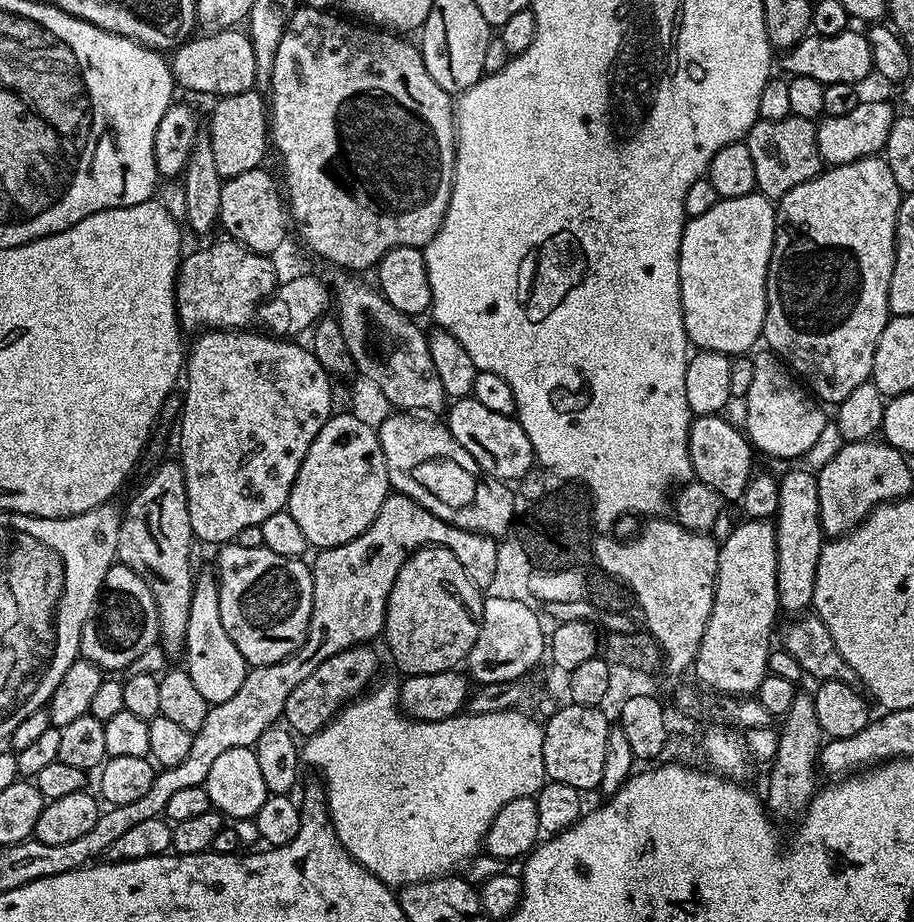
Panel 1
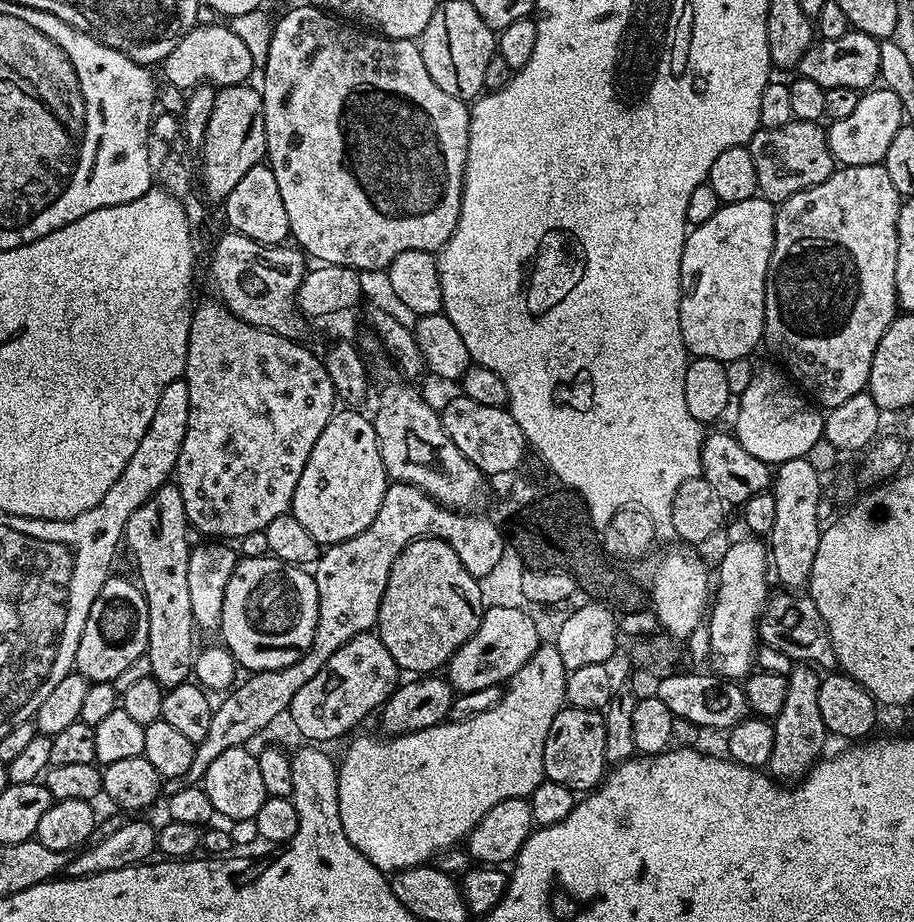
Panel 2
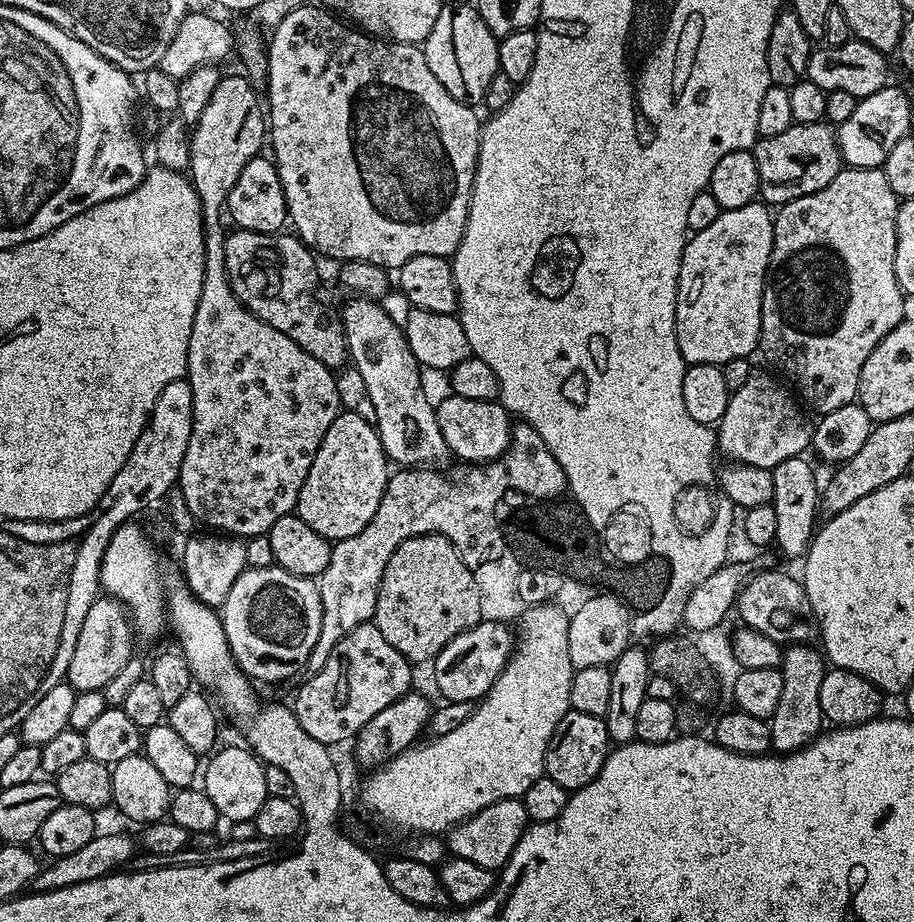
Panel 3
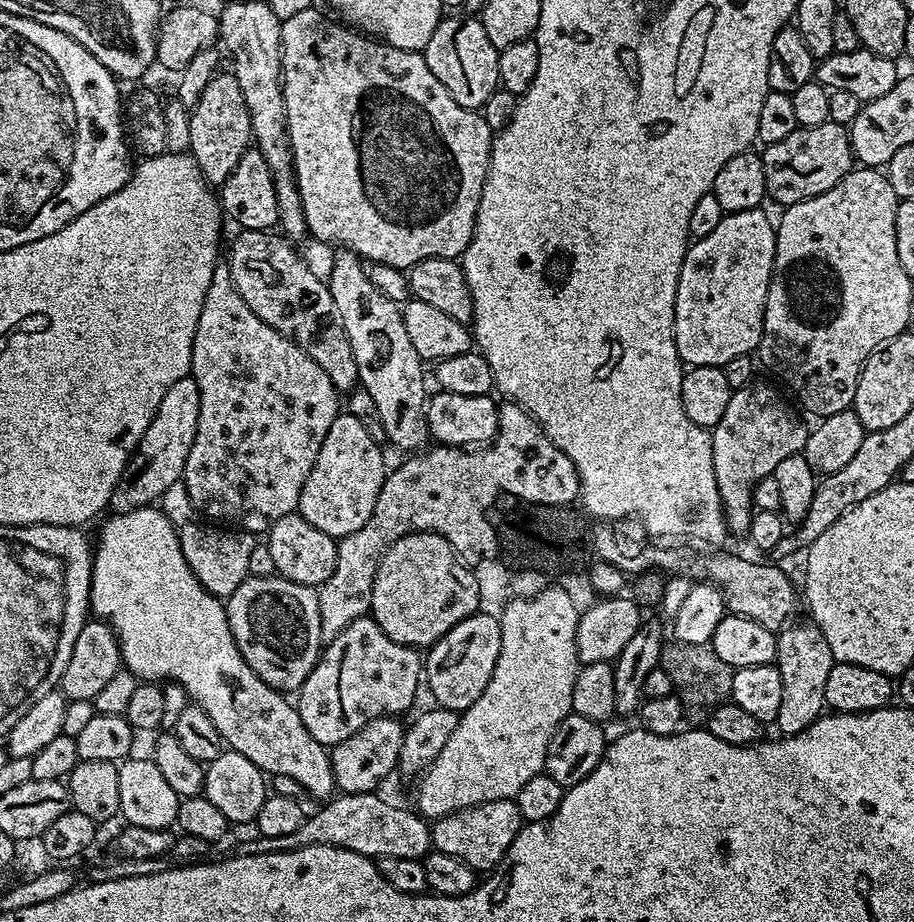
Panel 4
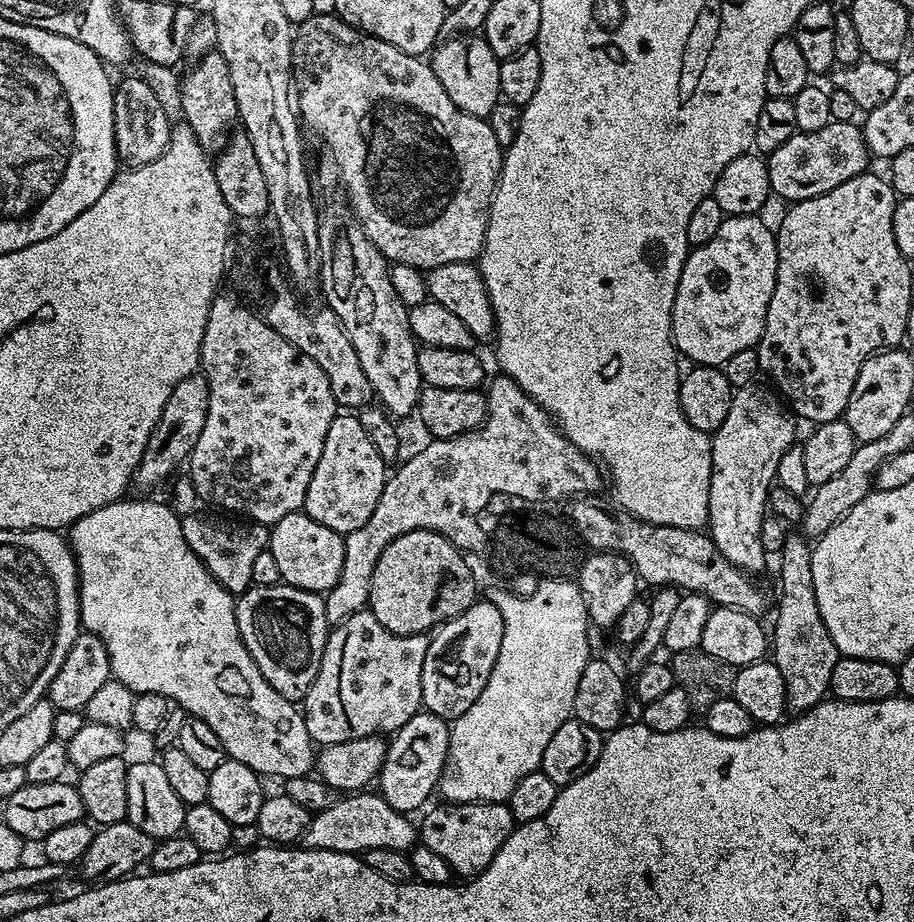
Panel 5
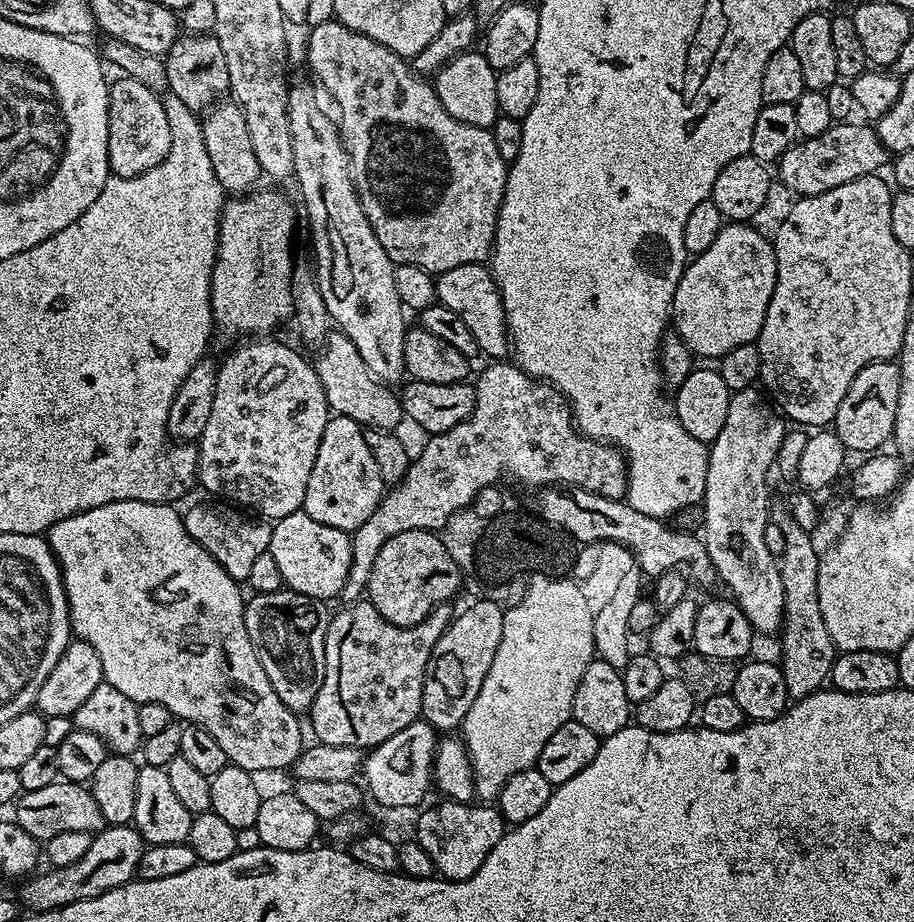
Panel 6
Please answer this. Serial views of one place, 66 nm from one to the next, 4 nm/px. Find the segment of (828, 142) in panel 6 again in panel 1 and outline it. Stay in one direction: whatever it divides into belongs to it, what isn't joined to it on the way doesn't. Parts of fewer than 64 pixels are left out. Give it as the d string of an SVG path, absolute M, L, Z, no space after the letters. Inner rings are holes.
M787 116L778 122L757 120L748 132L746 143L750 150L750 159L754 161L756 187L762 196L783 198L794 186L810 182L822 171L822 161L816 137L817 121Z

